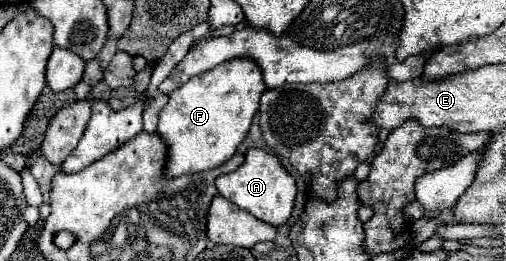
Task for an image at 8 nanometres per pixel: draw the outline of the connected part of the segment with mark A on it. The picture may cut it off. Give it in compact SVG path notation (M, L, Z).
M248 149L246 161L232 173L220 175L216 179L218 193L232 203L236 203L240 209L246 209L256 219L268 223L268 225L282 225L292 215L292 205L296 197L296 181L294 177L282 167L280 159L276 155L270 155L264 149Z

